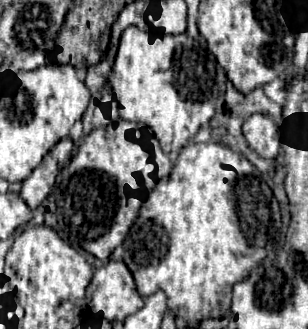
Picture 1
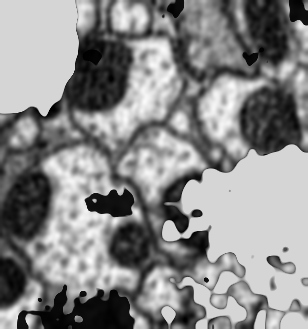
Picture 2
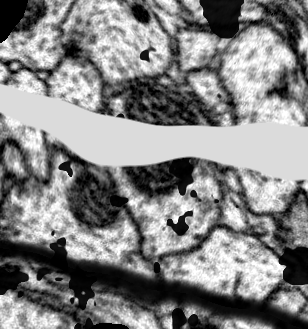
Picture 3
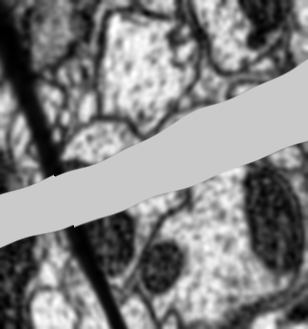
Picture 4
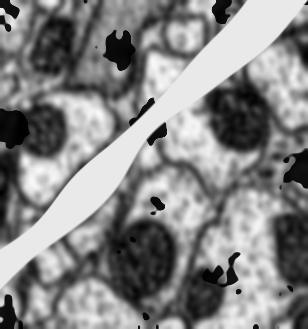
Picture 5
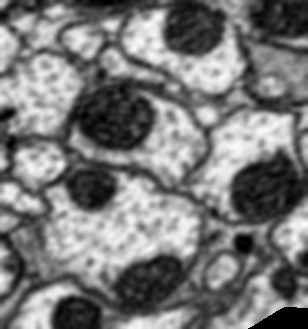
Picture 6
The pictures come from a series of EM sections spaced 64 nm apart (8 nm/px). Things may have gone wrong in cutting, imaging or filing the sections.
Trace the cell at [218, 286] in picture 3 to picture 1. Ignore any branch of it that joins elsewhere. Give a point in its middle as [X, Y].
[161, 82]

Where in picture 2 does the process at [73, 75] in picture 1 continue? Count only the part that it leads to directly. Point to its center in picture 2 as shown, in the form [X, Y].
[252, 119]

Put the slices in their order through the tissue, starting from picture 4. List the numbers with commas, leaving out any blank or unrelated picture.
4, 3, 1, 5, 6, 2

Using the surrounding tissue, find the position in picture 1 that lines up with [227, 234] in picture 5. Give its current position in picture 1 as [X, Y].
[180, 191]

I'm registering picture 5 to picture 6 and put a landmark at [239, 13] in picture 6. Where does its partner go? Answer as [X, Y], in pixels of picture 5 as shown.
[38, 82]

